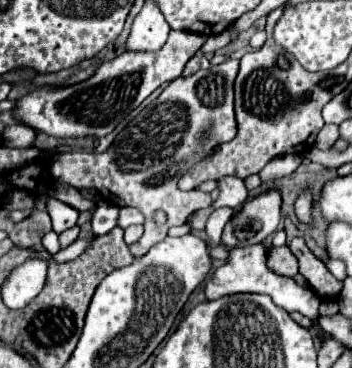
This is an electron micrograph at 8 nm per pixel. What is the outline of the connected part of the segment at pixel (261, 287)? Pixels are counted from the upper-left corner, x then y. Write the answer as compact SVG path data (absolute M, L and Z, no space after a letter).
M254 244L246 248L230 248L226 262L212 272L212 276L206 280L206 298L216 300L228 294L238 294L238 292L254 292L254 294L268 294L278 306L282 306L286 312L302 312L308 318L318 316L318 306L320 300L310 288L300 288L294 278L280 276L274 270L268 268L268 254L270 248L264 244Z

